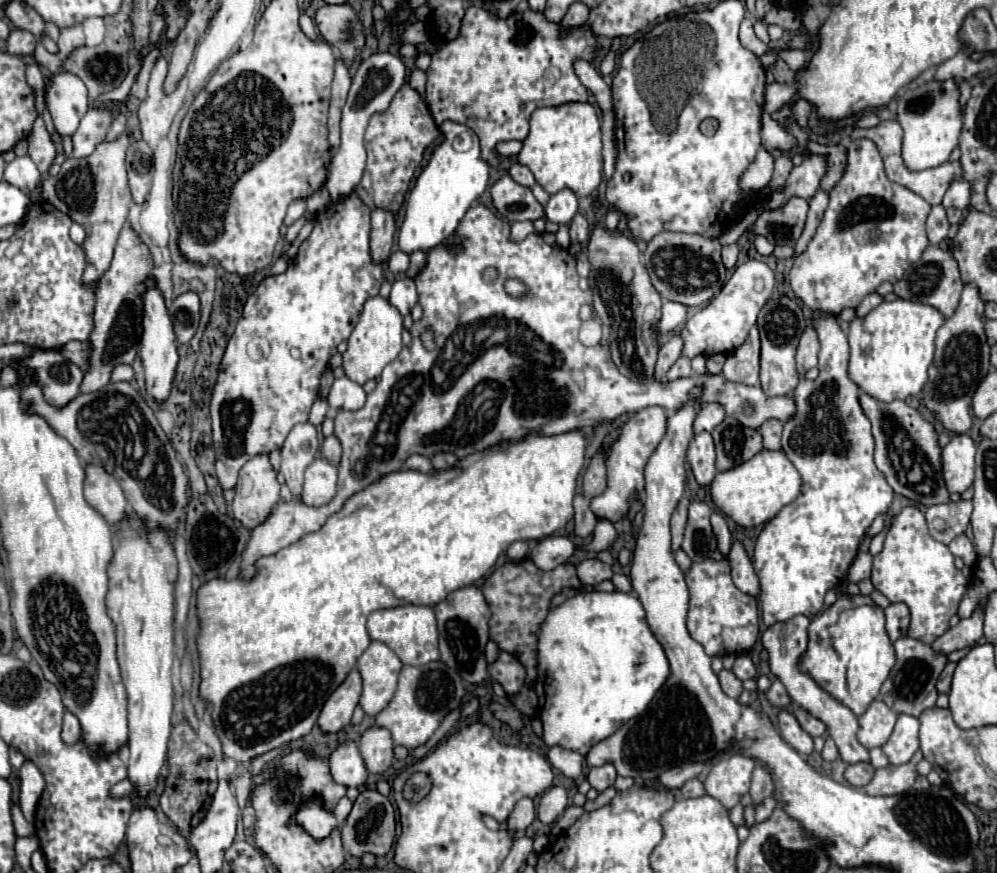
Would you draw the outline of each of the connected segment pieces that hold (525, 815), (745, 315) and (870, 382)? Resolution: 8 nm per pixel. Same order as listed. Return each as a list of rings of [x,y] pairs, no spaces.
[[[524,797],[524,799],[520,799],[516,803],[516,809],[514,809],[512,817],[506,821],[506,827],[514,829],[514,831],[522,831],[522,829],[526,829],[534,821],[534,817],[536,817],[534,801],[528,799],[528,797]]]
[[[752,259],[752,261],[738,265],[734,275],[730,277],[730,281],[722,287],[722,291],[708,305],[704,305],[696,313],[692,313],[688,317],[688,321],[684,323],[684,327],[680,331],[680,337],[684,341],[682,355],[686,355],[688,359],[692,359],[696,355],[712,357],[716,353],[728,355],[734,349],[738,349],[746,341],[750,327],[756,325],[756,317],[758,317],[760,309],[772,297],[774,285],[776,285],[776,277],[764,261]]]
[[[906,299],[884,301],[866,317],[856,317],[848,331],[850,379],[864,393],[884,403],[920,395],[934,357],[934,335],[942,323],[944,317],[938,309]]]

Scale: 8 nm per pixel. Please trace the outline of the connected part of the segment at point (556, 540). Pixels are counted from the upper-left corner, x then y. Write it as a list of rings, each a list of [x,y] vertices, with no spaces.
[[[552,535],[552,537],[544,537],[532,551],[530,551],[530,559],[534,561],[534,565],[542,571],[550,571],[554,567],[558,567],[560,563],[566,563],[572,555],[574,555],[574,541],[570,537],[564,535]]]

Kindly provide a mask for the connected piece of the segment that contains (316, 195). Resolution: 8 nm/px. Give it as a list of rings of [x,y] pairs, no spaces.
[[[322,185],[318,191],[314,191],[314,193],[308,197],[308,211],[318,213],[318,211],[322,211],[328,203],[330,203],[330,193],[328,193],[326,185]]]

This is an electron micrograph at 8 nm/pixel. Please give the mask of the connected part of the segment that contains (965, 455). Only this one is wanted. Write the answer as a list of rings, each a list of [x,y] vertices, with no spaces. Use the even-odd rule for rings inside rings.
[[[952,435],[950,443],[942,449],[942,477],[946,481],[948,491],[962,493],[974,483],[974,455],[976,455],[976,445],[970,439],[970,435]]]

